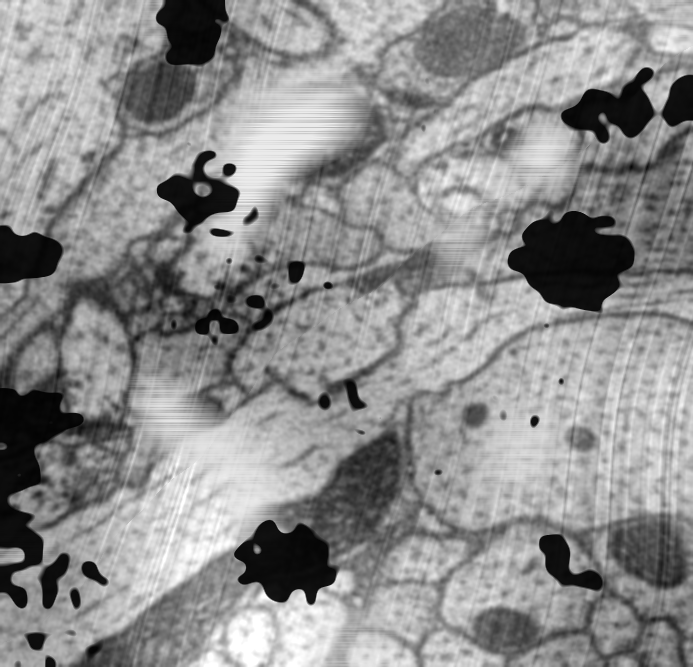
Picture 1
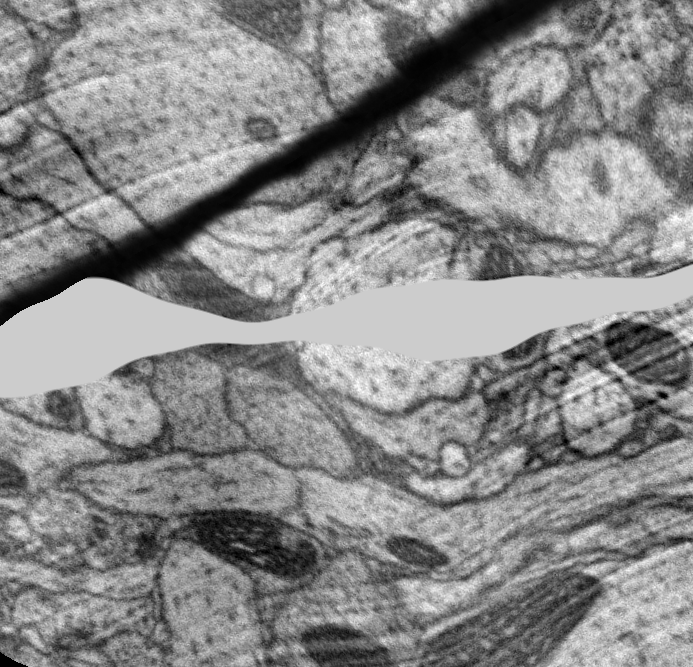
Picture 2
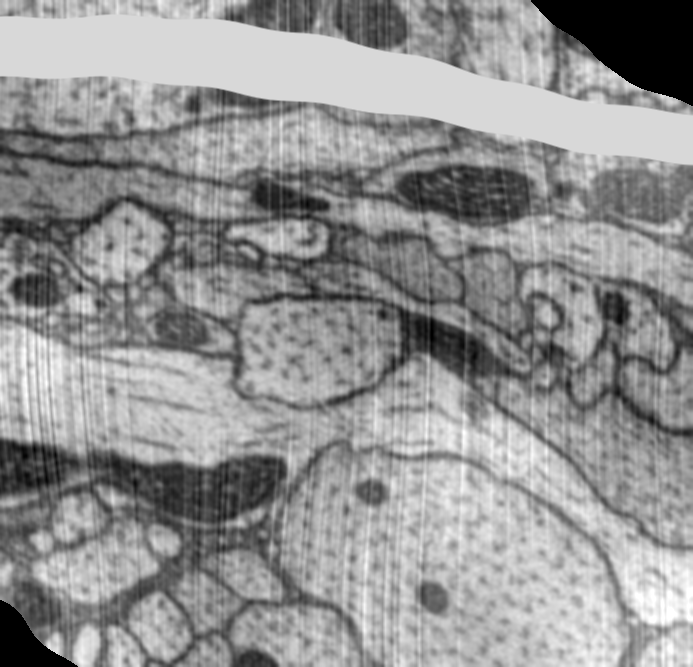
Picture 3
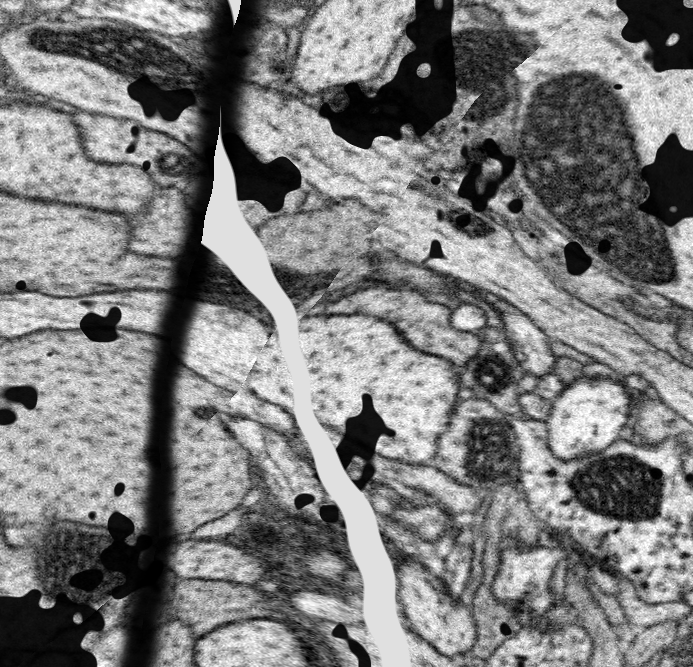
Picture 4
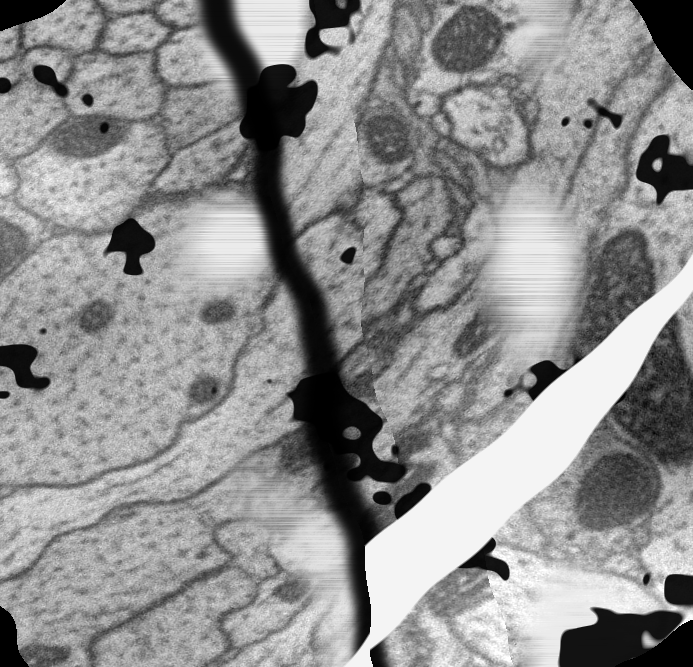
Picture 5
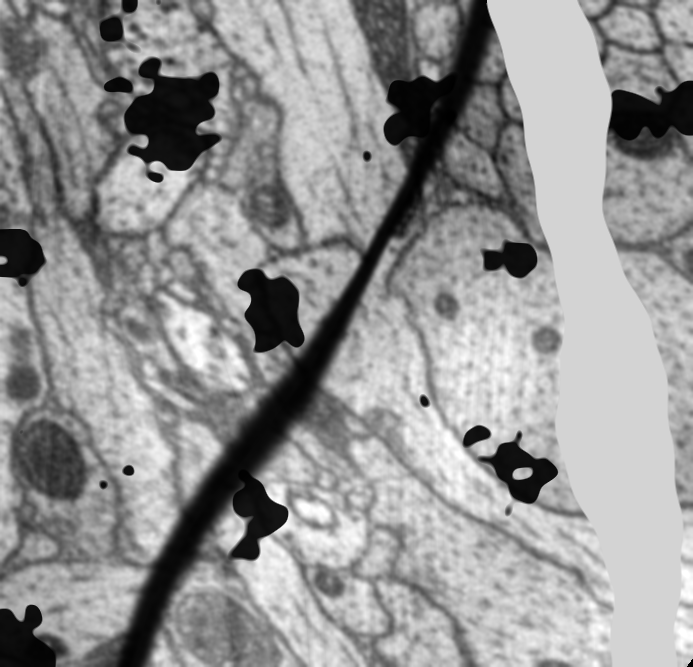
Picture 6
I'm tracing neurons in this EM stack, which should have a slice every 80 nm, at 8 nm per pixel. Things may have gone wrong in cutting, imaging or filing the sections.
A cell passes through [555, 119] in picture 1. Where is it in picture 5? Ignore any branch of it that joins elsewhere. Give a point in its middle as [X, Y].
[278, 597]

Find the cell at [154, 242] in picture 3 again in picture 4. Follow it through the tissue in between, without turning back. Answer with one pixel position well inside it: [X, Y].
[586, 416]

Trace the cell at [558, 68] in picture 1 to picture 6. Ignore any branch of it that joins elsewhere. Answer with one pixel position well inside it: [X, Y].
[332, 658]

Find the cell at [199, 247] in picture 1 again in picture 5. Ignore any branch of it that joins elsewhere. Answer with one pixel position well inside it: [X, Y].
[477, 232]

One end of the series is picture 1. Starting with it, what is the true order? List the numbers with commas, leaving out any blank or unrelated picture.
1, 6, 3, 5, 2, 4

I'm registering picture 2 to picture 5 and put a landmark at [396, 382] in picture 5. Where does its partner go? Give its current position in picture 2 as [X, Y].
[343, 498]

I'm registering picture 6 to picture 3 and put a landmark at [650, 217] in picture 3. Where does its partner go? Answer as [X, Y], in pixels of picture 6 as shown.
[264, 642]

